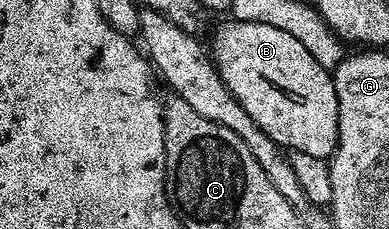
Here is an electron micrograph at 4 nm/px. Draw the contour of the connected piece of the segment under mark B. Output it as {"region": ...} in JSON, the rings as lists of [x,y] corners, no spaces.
{"region":[[[227,19],[215,31],[210,45],[208,41],[208,57],[236,103],[279,147],[325,159],[334,156],[334,148],[338,146],[338,104],[331,70],[316,63],[312,54],[293,35],[288,35],[288,31],[280,31],[280,27],[268,23]]]}

